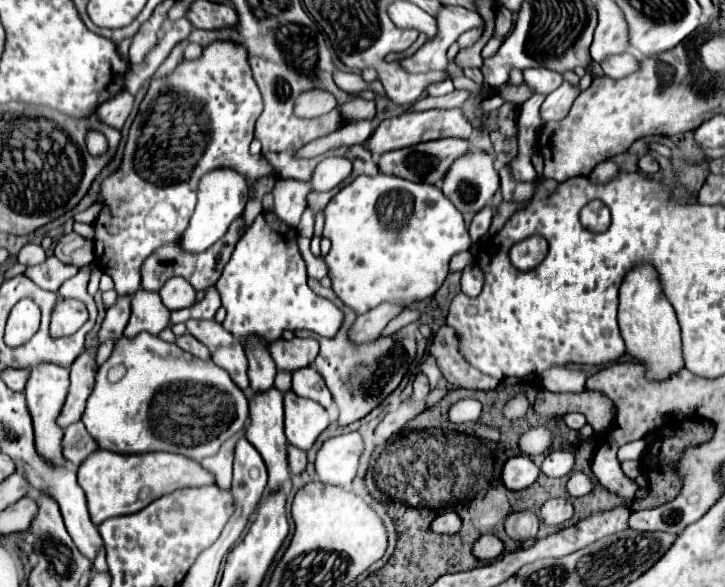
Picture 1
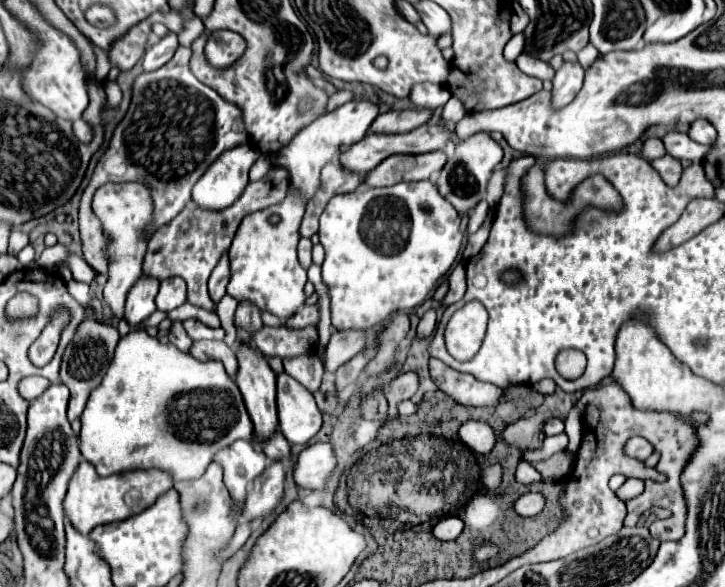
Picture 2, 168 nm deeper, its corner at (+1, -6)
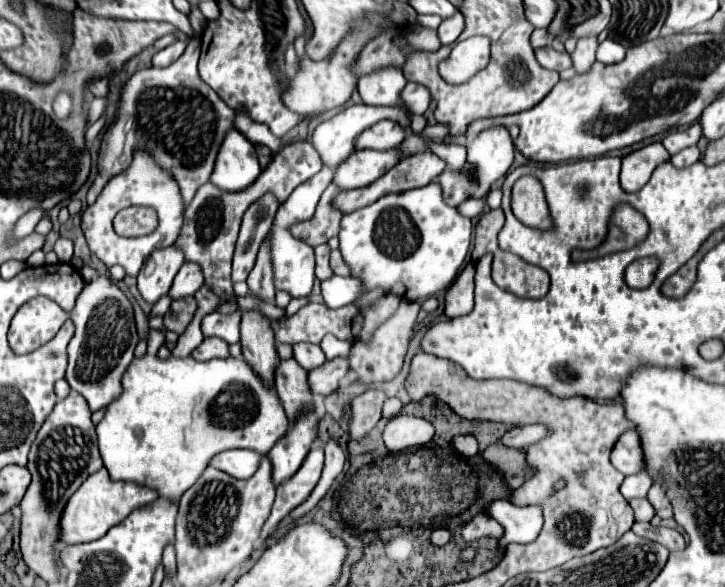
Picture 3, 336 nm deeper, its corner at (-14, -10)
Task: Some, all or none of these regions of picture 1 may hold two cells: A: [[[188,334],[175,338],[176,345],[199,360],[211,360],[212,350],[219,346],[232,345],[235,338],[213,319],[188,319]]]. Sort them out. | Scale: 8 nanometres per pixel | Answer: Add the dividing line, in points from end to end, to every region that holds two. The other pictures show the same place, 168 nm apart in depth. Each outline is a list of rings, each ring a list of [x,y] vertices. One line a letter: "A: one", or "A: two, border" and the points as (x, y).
A: two, border (188, 334), (197, 338), (210, 352)

